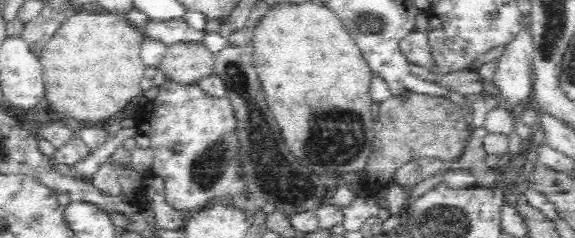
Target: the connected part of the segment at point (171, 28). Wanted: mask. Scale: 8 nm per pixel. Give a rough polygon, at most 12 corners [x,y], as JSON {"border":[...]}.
{"border":[[147,16],[145,38],[170,46],[203,42],[205,31],[189,25],[185,16],[154,20]]}

